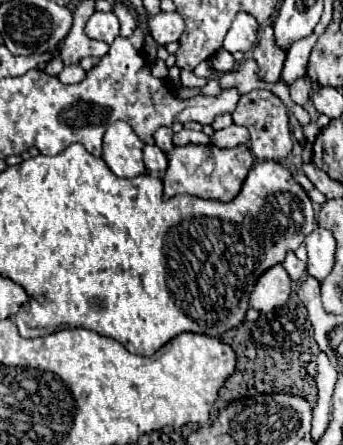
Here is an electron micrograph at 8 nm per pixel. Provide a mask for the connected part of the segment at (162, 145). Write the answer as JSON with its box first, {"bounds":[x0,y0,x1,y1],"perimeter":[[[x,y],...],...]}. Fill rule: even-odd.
{"bounds":[153,127,173,151],"perimeter":[[[159,127],[153,135],[153,145],[157,145],[161,151],[171,151],[173,149],[173,143],[171,143],[171,137],[173,137],[173,131],[169,127]]]}

